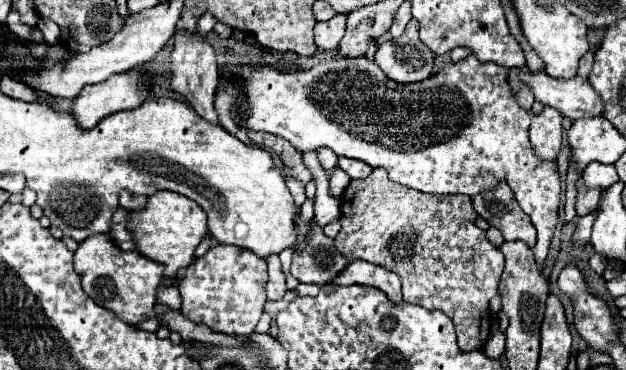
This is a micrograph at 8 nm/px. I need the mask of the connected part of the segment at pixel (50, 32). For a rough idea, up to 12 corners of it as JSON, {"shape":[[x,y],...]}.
{"shape":[[40,17],[38,29],[48,45],[56,45],[60,29],[50,19]]}

